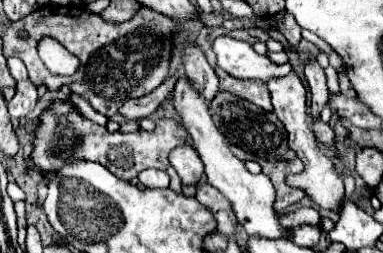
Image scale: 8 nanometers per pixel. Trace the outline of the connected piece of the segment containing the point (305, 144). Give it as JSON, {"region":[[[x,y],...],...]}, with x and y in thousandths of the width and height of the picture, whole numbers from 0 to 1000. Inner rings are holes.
{"region":[[[757,285],[752,300],[710,308],[695,332],[700,332],[705,379],[710,379],[715,451],[726,458],[726,474],[742,490],[742,506],[752,522],[752,585],[762,585],[778,609],[778,625],[794,640],[794,672],[773,696],[757,696],[747,719],[768,743],[789,743],[836,822],[888,830],[888,791],[893,791],[893,767],[898,767],[893,696],[888,696],[888,680],[872,672],[867,632],[830,585],[830,561],[815,530],[812,478],[802,447],[802,356],[794,356],[789,316],[773,300],[773,285]]]}

